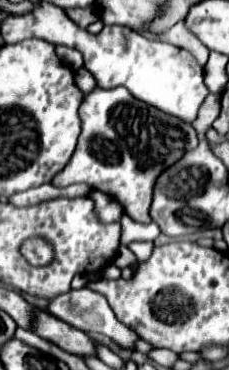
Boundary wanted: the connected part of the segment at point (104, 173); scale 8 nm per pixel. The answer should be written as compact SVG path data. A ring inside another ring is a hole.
M95 87L85 95L79 107L79 119L81 135L77 149L69 165L53 177L51 185L67 187L73 183L87 183L91 189L115 197L133 221L149 223L155 177L165 169L165 165L173 165L173 161L179 161L183 153L197 147L195 129L189 123L135 99L125 87ZM101 139L107 141L107 145L99 145Z

